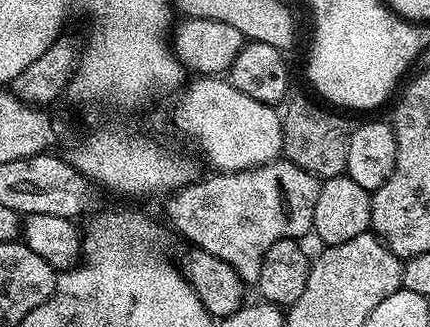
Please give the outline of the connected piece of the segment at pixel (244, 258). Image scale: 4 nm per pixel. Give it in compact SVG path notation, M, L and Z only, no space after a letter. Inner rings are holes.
M285 157L274 159L262 167L252 167L249 171L221 171L209 176L209 179L197 178L186 183L167 196L169 199L164 211L168 214L168 223L182 238L189 239L187 242L191 246L206 249L206 253L214 253L214 257L222 257L222 261L238 273L245 285L255 285L266 249L270 249L274 241L300 241L304 234L312 231L314 205L318 205L321 180Z

